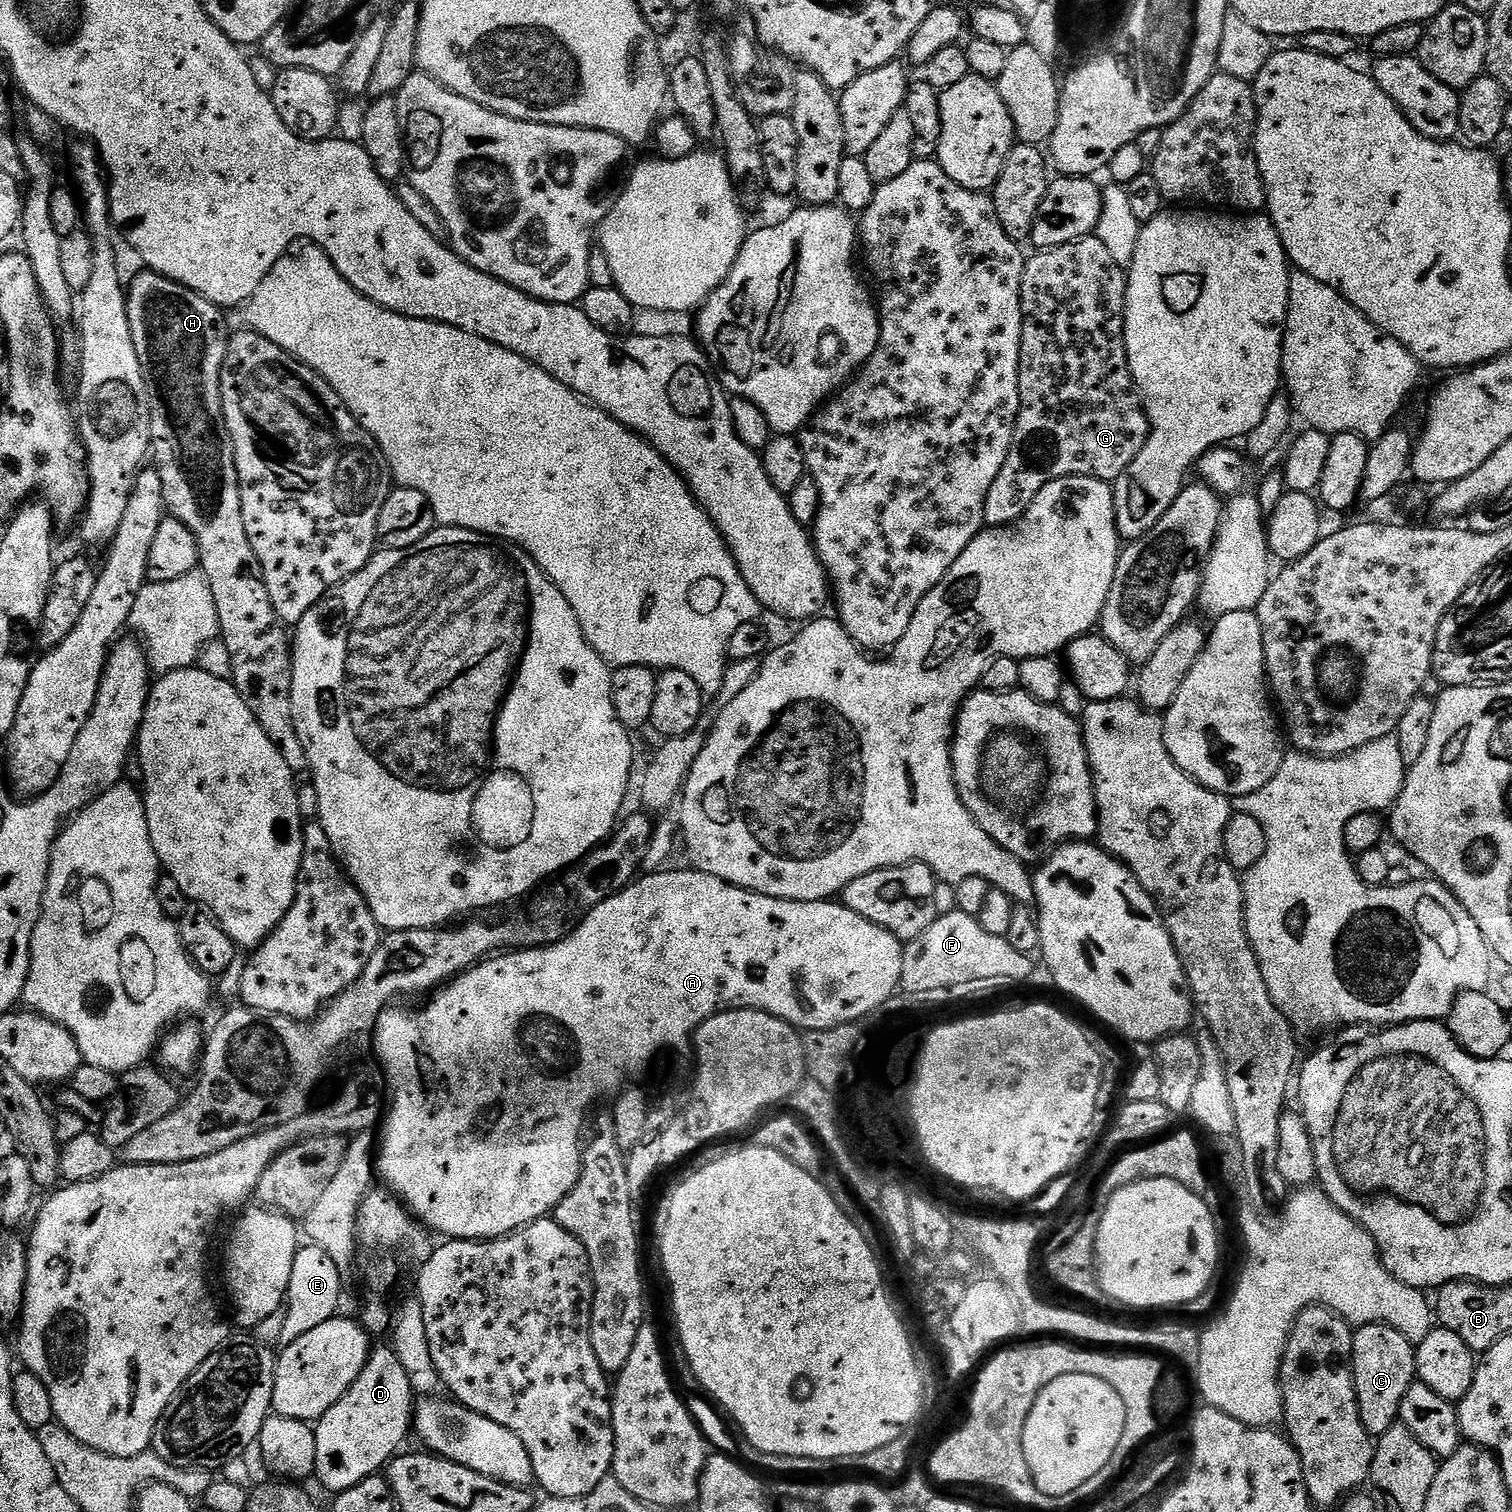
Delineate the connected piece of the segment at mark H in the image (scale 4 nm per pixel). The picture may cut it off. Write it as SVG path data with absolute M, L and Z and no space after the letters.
M143 270L127 285L128 321L138 350L140 365L148 383L150 422L152 423L151 459L162 478L164 507L175 519L181 520L194 534L200 547L199 571L210 582L214 606L218 610L219 639L230 650L232 684L242 694L242 702L250 706L250 714L258 718L258 726L266 730L266 738L278 746L286 766L297 774L308 772L306 750L298 738L292 709L292 650L285 625L277 620L266 582L260 573L260 563L246 538L242 522L242 498L236 469L236 455L222 410L222 366L226 358L230 328L226 316L202 294L182 286L151 270Z

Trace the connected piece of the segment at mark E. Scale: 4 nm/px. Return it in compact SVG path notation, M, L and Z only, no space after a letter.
M306 1244L296 1252L286 1297L286 1318L279 1338L281 1345L293 1344L303 1334L310 1333L315 1327L322 1326L323 1322L337 1315L342 1298L342 1276L343 1271L334 1262L334 1258L321 1247Z

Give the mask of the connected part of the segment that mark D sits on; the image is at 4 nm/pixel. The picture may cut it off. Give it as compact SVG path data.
M392 1346L377 1347L368 1358L368 1365L358 1374L354 1386L343 1398L315 1425L317 1440L317 1464L315 1479L320 1479L324 1488L329 1488L332 1494L350 1490L350 1486L358 1486L366 1478L377 1475L401 1451L400 1443L407 1438L414 1424L414 1393L412 1383L398 1362L398 1354Z

